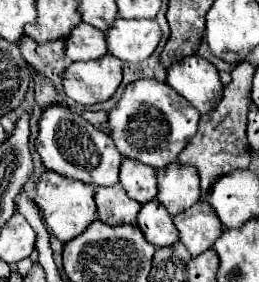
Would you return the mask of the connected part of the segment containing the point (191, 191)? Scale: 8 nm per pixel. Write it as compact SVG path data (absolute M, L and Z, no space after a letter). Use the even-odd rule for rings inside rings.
M174 162L156 170L158 200L164 204L170 216L176 216L200 200L200 184L194 166Z

